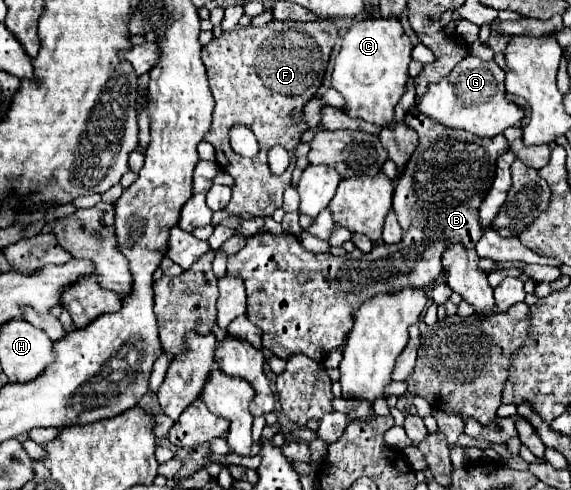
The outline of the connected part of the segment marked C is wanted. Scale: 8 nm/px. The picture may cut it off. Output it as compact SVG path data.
M398 16L368 18L348 30L332 74L332 88L344 96L348 116L374 122L382 128L394 120L394 106L406 90L412 48L414 44L404 32Z

